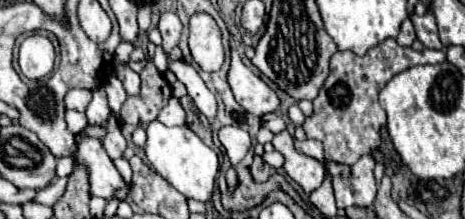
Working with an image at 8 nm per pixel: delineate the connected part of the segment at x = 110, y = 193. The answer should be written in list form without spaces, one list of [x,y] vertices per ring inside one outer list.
[[[85,137],[79,143],[77,163],[83,165],[89,173],[89,193],[103,199],[119,199],[125,201],[133,189],[133,183],[125,181],[109,155],[103,149],[99,139]]]

